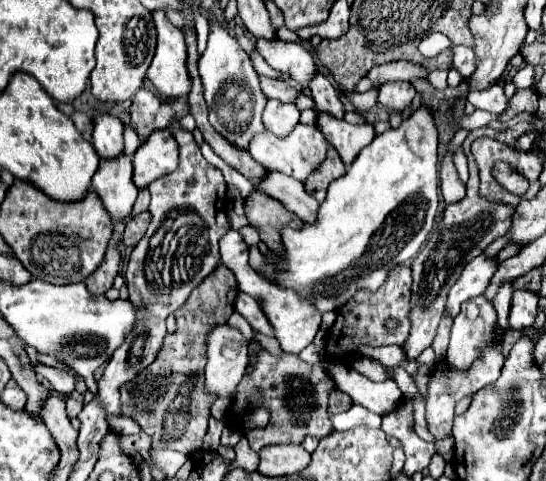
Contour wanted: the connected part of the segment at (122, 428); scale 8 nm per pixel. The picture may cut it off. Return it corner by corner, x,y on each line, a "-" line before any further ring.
106,416
106,422
110,426
112,432
116,432
118,436
122,434
138,434
140,426
134,420
120,420
120,416

